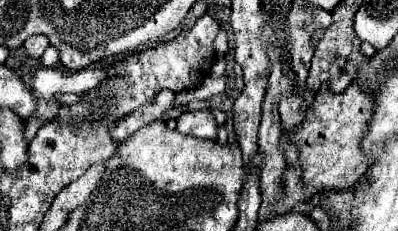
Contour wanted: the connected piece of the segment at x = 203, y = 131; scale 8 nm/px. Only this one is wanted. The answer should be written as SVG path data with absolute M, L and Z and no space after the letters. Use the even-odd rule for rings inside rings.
M210 109L182 113L178 119L178 131L182 135L192 135L198 139L216 139L218 137L218 123Z

